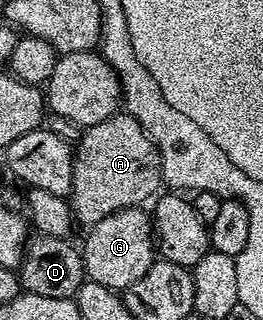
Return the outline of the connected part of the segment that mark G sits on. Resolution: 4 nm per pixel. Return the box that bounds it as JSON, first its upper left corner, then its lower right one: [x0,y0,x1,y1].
[81,206,157,291]

